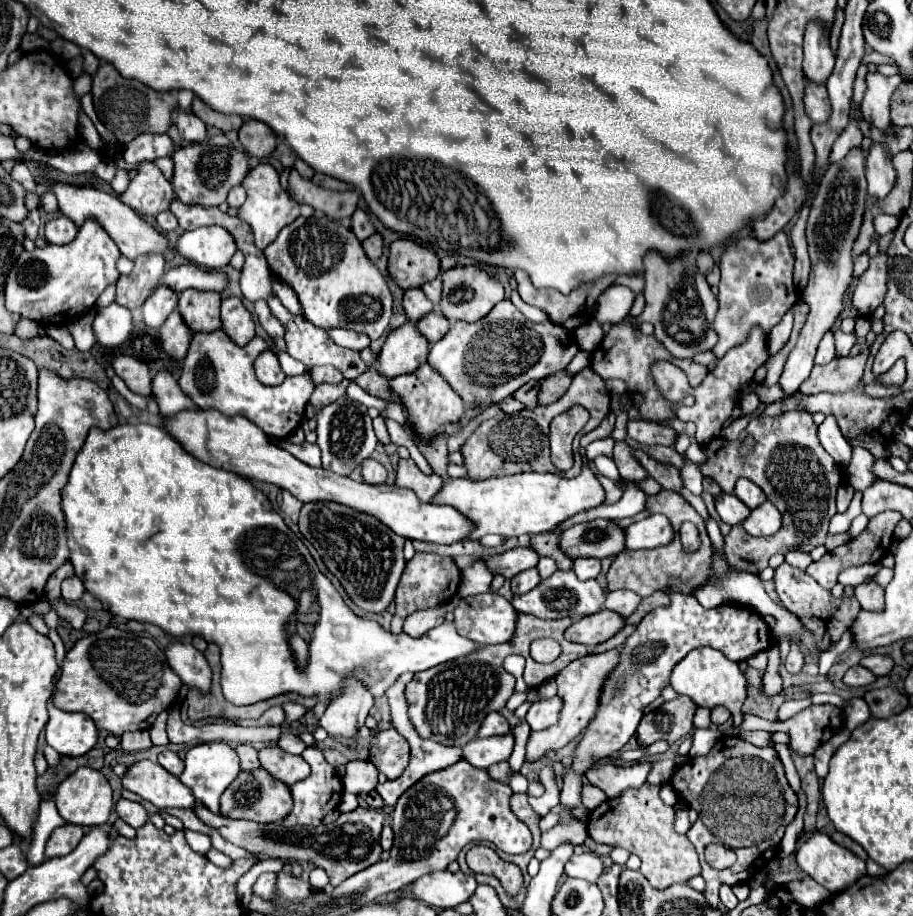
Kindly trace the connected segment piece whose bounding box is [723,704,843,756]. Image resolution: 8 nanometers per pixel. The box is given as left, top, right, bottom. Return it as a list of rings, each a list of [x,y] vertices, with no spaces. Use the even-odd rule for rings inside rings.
[[[821,704],[821,706],[809,706],[801,712],[797,712],[795,716],[791,716],[789,720],[785,722],[769,722],[756,715],[744,714],[743,721],[738,729],[728,727],[724,730],[724,735],[736,735],[738,731],[754,731],[754,730],[763,730],[767,732],[787,732],[789,734],[789,748],[793,752],[797,752],[799,756],[809,756],[813,754],[829,736],[831,736],[831,718],[833,718],[833,732],[839,728],[837,722],[843,722],[843,712],[831,704]]]

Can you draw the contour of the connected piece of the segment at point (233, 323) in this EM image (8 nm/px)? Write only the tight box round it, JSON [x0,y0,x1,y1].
[221,296,255,346]

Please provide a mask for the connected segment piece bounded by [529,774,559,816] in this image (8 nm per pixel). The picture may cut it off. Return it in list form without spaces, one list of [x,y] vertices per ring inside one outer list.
[[[551,774],[541,776],[541,780],[545,784],[545,794],[541,798],[537,798],[537,800],[529,800],[529,804],[539,812],[539,816],[545,816],[557,804],[557,800],[559,800],[559,788],[553,782]]]

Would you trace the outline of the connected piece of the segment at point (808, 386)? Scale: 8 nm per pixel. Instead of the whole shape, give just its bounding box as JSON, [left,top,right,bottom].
[803,344,869,394]

